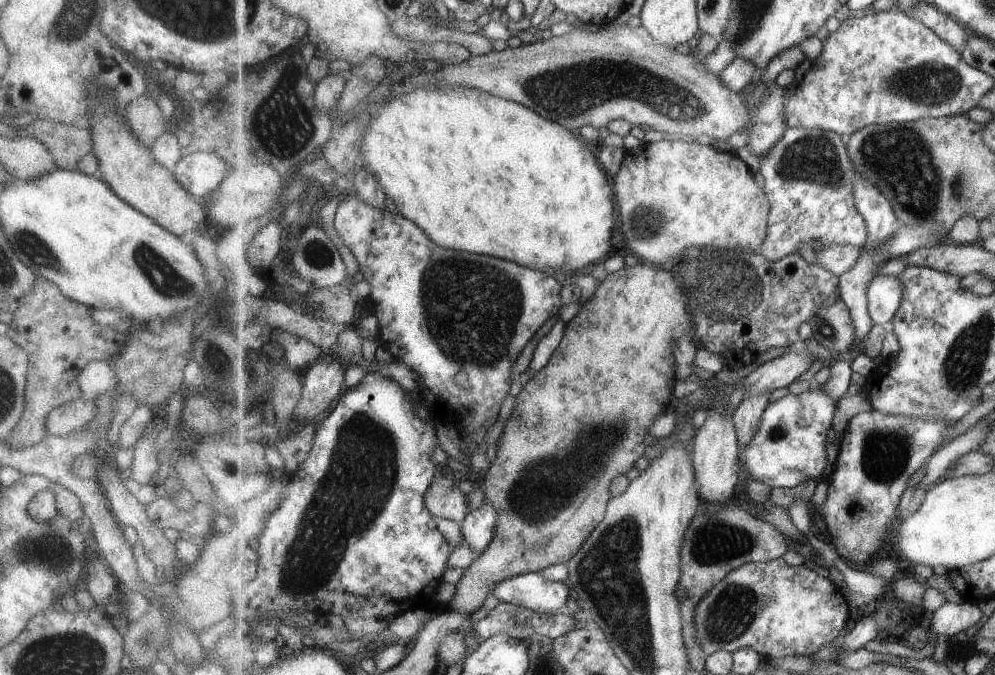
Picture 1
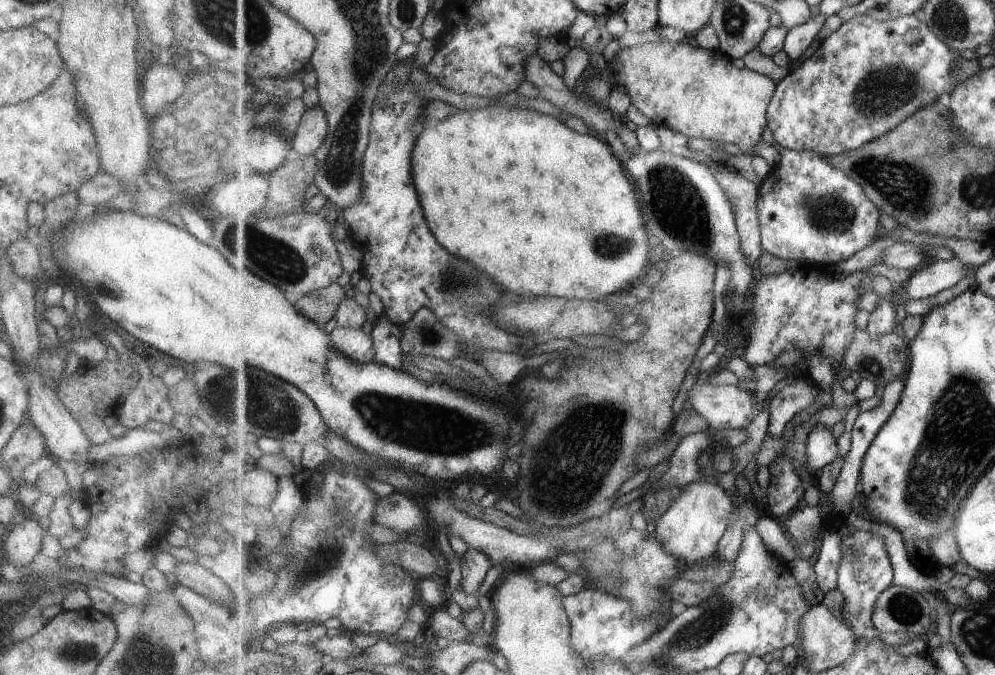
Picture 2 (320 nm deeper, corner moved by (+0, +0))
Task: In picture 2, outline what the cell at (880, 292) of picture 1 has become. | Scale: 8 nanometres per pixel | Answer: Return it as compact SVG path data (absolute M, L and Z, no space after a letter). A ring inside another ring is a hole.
M957 257L948 261L939 259L912 272L905 292L909 298L923 300L923 298L939 294L941 290L953 288L963 278L967 278L971 272L974 272L976 276L978 268L963 264Z

